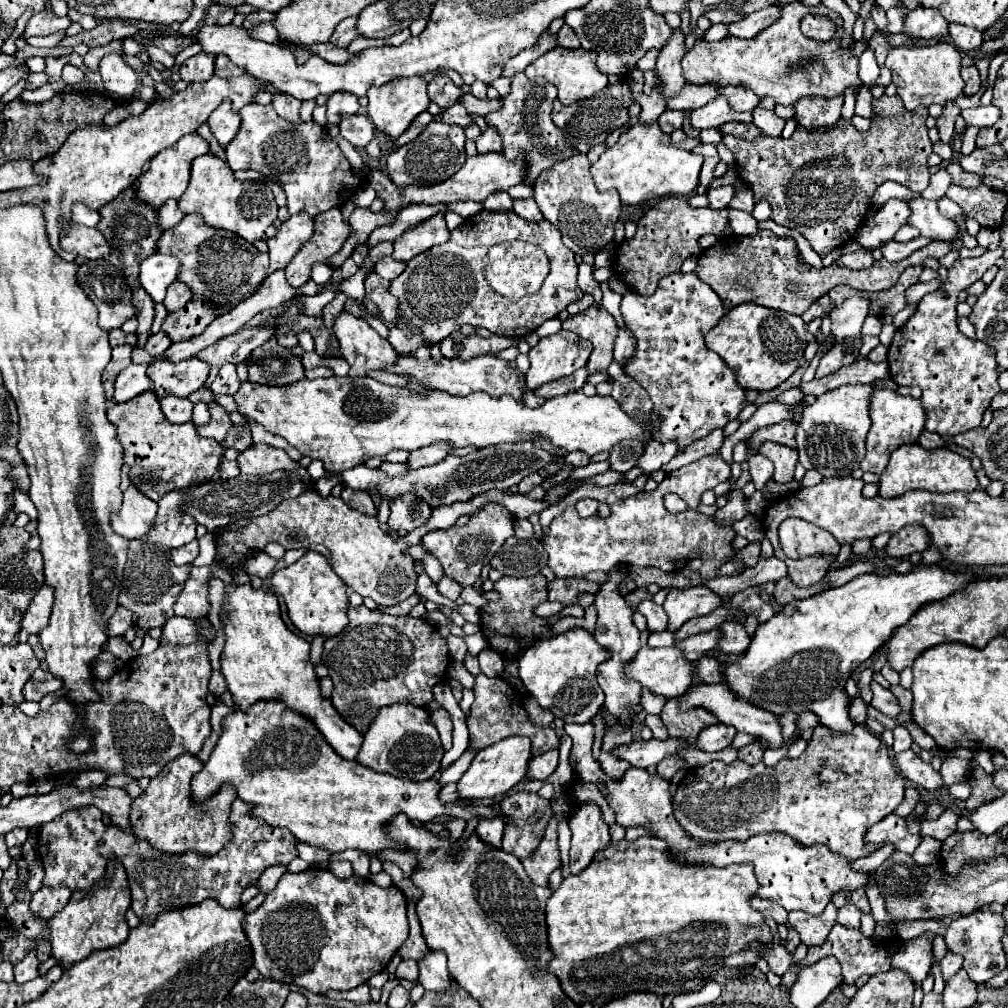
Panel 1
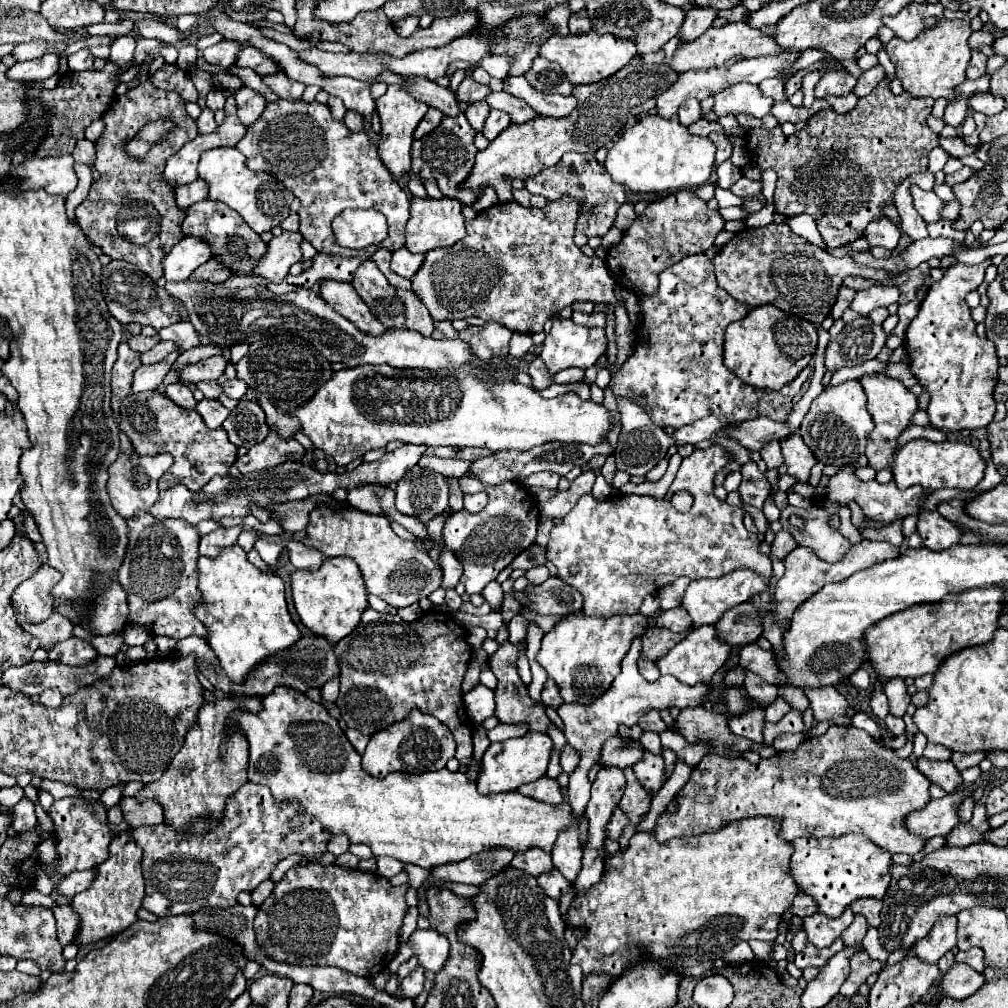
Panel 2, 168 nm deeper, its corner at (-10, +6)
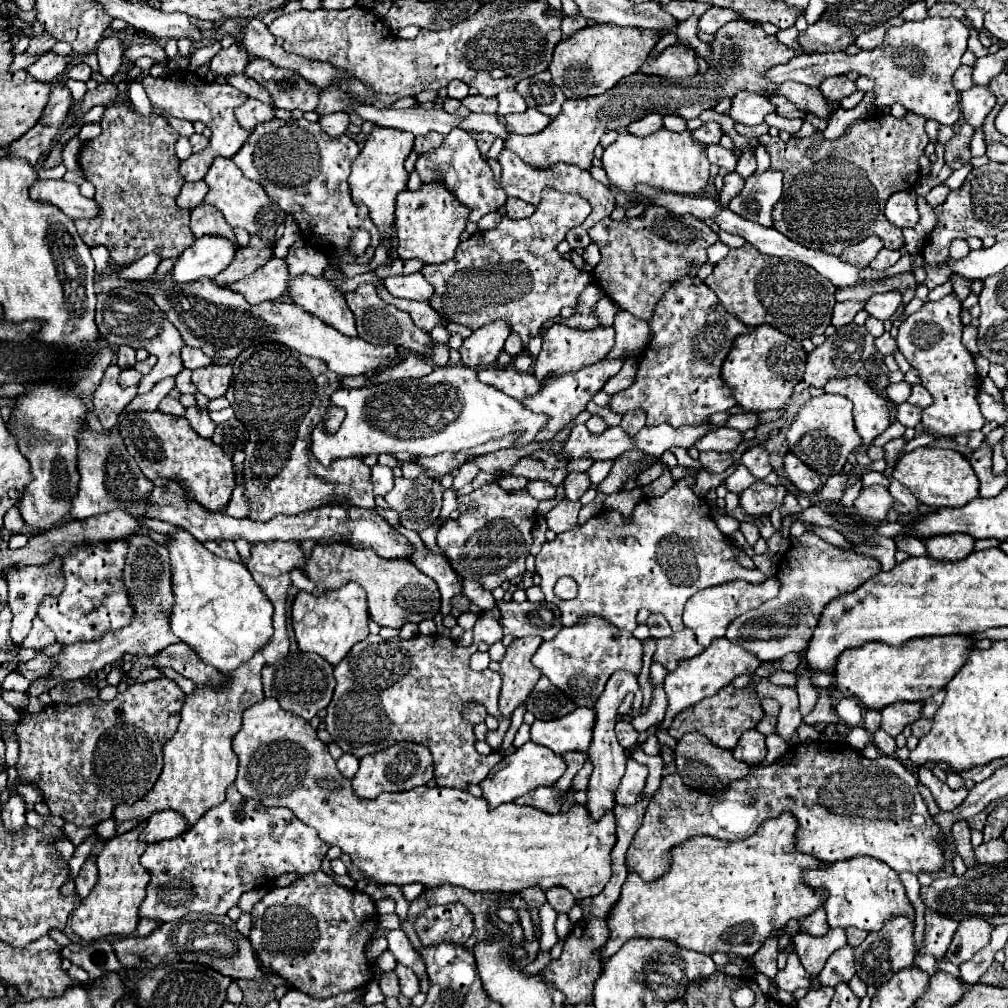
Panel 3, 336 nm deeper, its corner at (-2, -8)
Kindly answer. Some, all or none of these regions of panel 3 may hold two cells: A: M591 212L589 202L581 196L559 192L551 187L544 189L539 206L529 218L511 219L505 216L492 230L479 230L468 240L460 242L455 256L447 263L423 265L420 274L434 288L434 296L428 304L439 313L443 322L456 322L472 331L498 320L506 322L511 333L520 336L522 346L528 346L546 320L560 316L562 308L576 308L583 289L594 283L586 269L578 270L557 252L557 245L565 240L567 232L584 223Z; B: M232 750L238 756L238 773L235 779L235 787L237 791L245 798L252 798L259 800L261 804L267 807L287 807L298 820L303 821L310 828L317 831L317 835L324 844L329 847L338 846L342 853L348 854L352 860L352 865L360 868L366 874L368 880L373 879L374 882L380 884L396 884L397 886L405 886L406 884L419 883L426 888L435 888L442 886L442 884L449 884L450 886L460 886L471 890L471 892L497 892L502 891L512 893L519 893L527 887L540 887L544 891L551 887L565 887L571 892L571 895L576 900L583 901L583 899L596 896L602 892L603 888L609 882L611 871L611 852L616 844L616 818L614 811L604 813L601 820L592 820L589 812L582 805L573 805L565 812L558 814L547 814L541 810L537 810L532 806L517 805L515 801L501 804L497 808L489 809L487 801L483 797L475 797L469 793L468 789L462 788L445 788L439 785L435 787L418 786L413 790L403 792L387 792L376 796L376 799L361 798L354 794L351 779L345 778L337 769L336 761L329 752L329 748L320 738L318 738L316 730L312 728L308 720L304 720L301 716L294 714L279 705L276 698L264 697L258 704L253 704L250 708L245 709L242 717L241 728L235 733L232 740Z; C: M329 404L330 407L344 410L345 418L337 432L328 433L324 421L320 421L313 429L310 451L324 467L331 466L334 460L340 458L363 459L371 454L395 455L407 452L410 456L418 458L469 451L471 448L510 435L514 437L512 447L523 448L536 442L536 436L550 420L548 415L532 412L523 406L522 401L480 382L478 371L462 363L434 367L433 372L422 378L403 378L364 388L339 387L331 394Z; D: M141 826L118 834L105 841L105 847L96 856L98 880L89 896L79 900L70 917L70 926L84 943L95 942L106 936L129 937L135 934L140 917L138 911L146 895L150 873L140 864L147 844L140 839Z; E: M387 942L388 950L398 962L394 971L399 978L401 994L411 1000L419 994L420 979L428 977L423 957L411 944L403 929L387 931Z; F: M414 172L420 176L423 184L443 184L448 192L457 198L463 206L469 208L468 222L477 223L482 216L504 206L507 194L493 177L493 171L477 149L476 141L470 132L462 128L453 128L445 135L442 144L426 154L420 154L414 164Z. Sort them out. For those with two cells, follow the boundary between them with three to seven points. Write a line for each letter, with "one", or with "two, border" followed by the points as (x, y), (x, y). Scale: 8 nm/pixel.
A: one
B: one
C: one
D: one
E: two, border (398, 964), (401, 963), (408, 967), (419, 979)
F: one

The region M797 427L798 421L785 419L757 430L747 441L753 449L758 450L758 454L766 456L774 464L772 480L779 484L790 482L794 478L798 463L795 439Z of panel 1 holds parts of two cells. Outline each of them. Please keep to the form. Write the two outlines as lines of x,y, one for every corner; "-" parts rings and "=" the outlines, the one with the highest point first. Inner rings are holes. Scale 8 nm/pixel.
785,419
782,422
766,426
754,432
748,438
748,444
753,449
758,449
765,442
775,442
792,449
797,449
797,441
795,439
798,421
=
765,442
758,449
758,454
766,456
774,464
772,480
779,484
790,482
794,478
796,464
798,463
797,449
792,449
775,442

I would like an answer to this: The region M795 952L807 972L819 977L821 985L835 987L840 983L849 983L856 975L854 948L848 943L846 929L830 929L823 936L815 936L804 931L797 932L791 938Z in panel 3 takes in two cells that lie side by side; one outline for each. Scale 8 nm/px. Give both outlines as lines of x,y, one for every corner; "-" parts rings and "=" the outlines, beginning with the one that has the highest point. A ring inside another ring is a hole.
830,929
823,936
815,936
804,931
797,932
791,938
795,944
795,952
807,972
818,976
827,961
827,958
848,944
846,929
=
848,943
833,952
819,972
819,982
827,987
835,987
840,983
849,983
856,975
854,948

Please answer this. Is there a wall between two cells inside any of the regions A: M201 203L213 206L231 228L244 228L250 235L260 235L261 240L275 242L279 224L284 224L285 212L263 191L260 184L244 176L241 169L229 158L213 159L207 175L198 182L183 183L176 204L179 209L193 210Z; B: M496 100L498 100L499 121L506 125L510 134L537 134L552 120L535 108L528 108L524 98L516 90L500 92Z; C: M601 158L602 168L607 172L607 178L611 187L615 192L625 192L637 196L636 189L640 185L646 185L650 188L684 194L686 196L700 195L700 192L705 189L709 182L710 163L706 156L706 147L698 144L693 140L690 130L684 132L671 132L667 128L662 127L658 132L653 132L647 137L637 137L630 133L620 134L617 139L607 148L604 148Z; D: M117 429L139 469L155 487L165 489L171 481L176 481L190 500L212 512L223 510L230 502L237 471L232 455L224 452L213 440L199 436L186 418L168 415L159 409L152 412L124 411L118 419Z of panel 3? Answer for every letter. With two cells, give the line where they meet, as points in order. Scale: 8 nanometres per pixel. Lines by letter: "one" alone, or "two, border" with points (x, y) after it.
A: two, border (202, 179), (208, 188), (203, 198), (204, 202)
B: two, border (528, 108), (521, 112), (498, 115)
C: one
D: one

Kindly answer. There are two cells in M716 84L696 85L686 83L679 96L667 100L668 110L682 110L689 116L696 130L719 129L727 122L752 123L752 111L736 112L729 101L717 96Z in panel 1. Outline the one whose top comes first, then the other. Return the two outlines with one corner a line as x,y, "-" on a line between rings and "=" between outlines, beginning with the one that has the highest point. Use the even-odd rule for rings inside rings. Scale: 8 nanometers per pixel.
686,83
679,96
667,100
668,110
682,110
688,114
692,110
708,104
717,95
720,87
716,84
696,85
=
717,95
708,104
692,110
687,115
692,128
700,131
708,128
719,129
727,122
752,123
752,111
736,112
730,107
729,101

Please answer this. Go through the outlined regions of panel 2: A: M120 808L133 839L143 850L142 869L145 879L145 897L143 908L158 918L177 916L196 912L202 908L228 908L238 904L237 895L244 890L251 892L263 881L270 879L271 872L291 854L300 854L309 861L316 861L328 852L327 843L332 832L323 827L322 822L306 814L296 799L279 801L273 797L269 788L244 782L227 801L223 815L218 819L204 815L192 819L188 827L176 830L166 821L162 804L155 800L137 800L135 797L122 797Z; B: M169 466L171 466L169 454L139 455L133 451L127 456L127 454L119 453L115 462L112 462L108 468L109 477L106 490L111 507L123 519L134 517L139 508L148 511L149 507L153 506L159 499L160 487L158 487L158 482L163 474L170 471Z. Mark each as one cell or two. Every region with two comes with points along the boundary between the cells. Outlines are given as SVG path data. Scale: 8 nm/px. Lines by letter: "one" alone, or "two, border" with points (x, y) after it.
A: two, border (166, 822), (134, 827), (132, 829)
B: one

